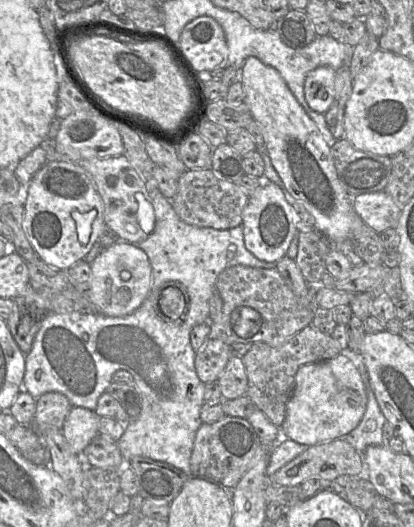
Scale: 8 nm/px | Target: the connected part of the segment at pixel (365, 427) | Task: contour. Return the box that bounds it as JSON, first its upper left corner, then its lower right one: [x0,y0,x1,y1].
[338,387,386,454]

